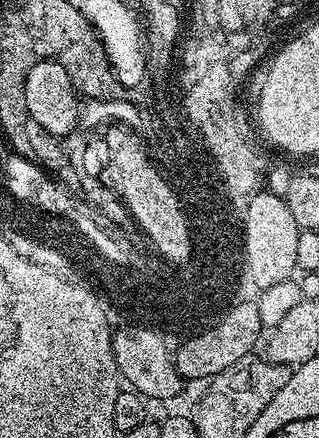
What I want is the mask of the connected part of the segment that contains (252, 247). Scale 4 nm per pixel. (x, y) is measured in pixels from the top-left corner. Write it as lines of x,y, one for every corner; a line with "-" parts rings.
260,192
253,196
253,200
249,200
243,236
247,239
247,255
251,265
249,276
254,277
254,283
259,286
260,291
288,281
296,273
299,232
297,220
293,220
283,198
270,192

